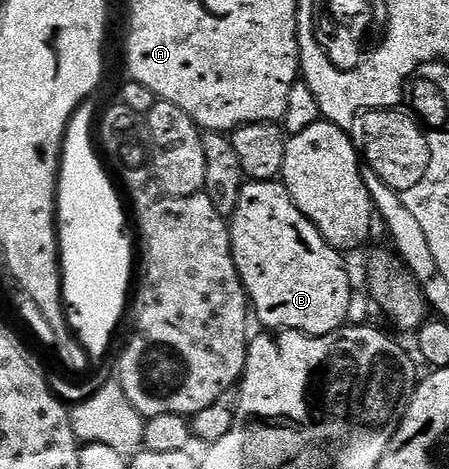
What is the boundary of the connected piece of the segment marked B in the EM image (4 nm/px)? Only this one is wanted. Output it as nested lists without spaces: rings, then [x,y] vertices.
[[[273,180],[271,182],[253,182],[245,181],[242,192],[238,196],[238,208],[232,214],[230,219],[230,229],[232,231],[232,255],[234,264],[238,268],[240,283],[244,286],[244,291],[248,293],[248,301],[251,309],[254,311],[254,318],[261,322],[261,327],[267,328],[272,332],[281,330],[298,330],[302,334],[329,334],[340,329],[348,322],[348,313],[350,312],[350,300],[354,293],[352,287],[352,278],[348,275],[348,266],[344,263],[345,255],[339,250],[335,250],[324,237],[314,228],[314,224],[294,204],[290,192],[284,187],[283,181]]]

